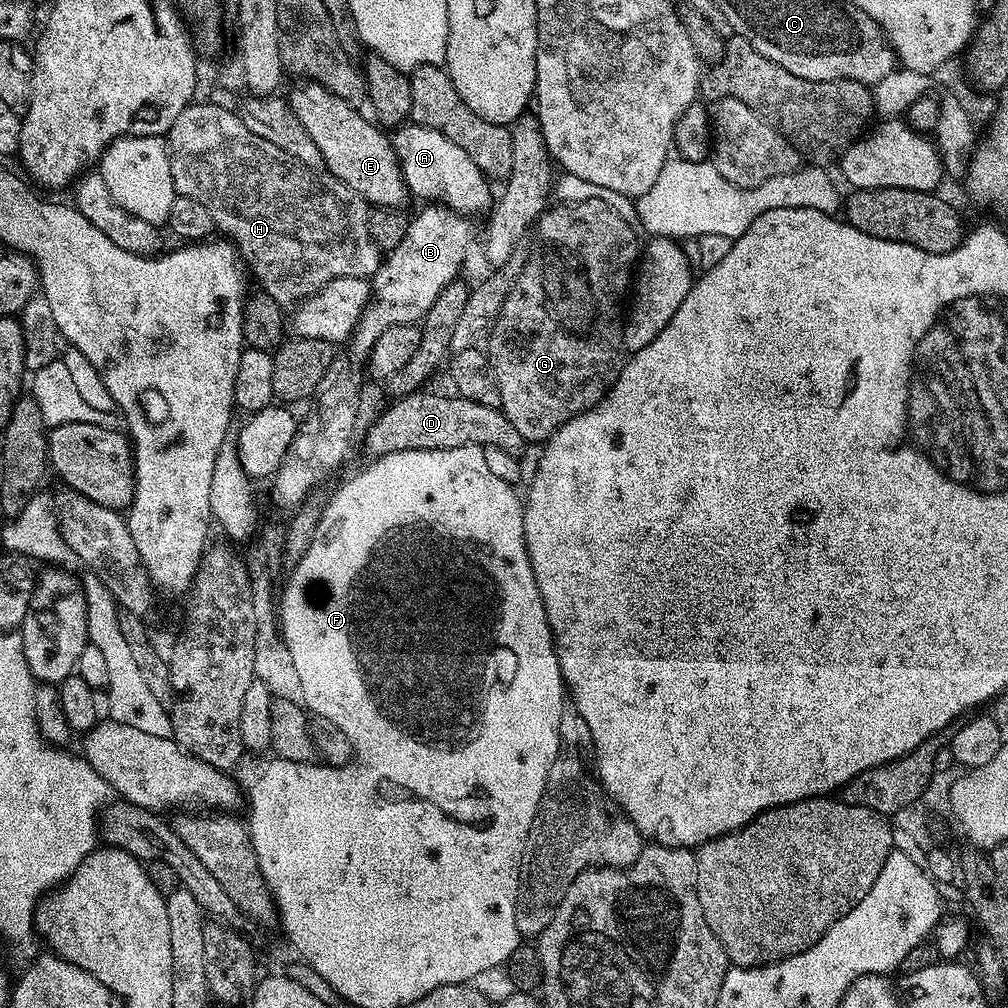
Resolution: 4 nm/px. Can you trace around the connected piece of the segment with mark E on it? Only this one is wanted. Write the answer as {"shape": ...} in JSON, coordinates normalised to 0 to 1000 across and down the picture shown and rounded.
{"shape":[[[309,81],[294,87],[285,96],[291,113],[300,121],[304,133],[317,149],[317,158],[324,174],[338,179],[366,203],[396,207],[407,191],[397,174],[397,162],[389,149],[386,132],[376,122],[364,119],[350,104],[327,93],[317,83]]]}

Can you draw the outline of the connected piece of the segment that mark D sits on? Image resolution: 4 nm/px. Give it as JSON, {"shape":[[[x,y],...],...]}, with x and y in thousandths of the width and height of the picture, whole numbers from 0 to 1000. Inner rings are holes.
{"shape":[[[425,388],[406,389],[390,396],[393,398],[366,423],[365,430],[361,433],[361,444],[366,448],[366,453],[386,452],[399,446],[442,446],[463,440],[473,442],[489,440],[509,450],[516,450],[516,447],[522,444],[518,431],[514,431],[514,427],[510,427],[510,423],[506,423],[506,415],[502,415],[495,405],[478,403],[474,399],[464,397],[455,391],[432,393],[431,390]]]}

